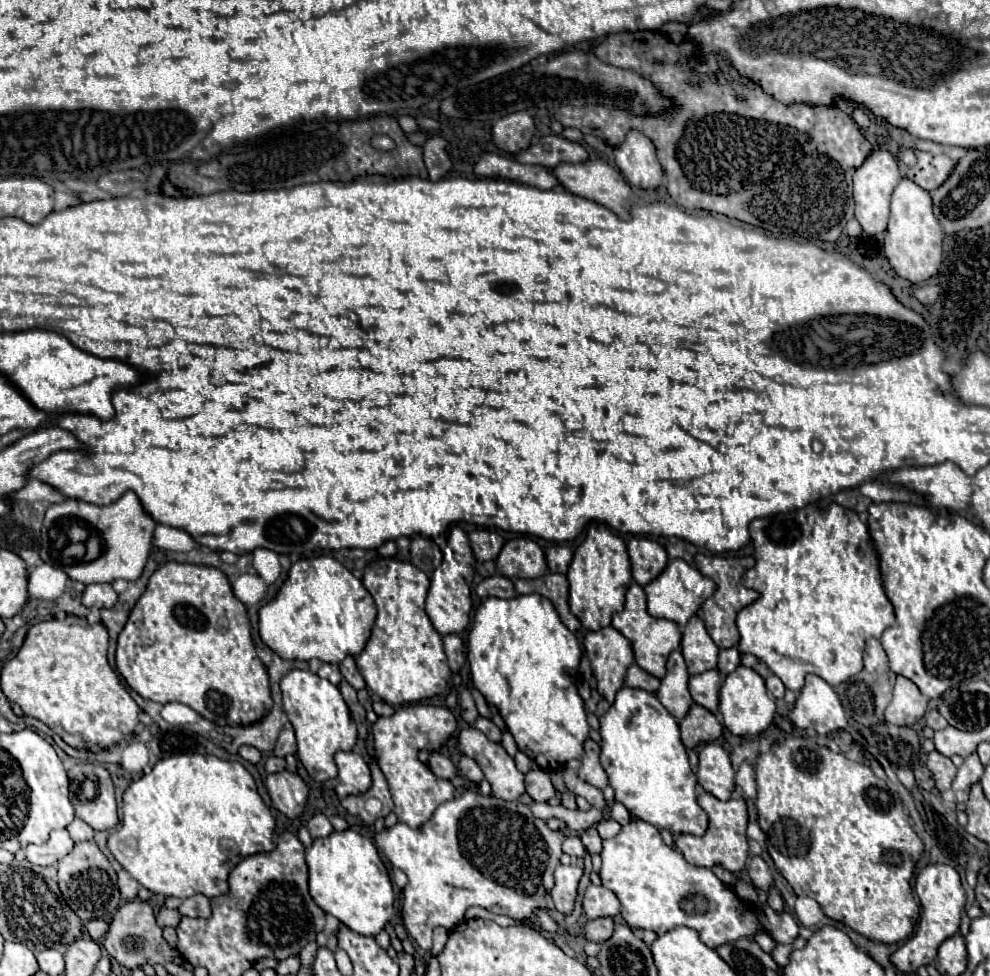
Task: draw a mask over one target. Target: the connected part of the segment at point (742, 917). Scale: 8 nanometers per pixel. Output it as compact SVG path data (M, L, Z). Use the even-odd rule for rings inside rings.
M630 821L620 829L620 833L612 839L604 841L602 849L602 885L612 889L622 903L620 915L626 919L630 927L650 929L658 935L674 927L690 927L700 933L702 943L712 949L718 949L726 943L736 943L738 939L754 939L758 931L762 931L758 919L758 907L742 901L734 889L724 885L712 869L690 865L684 855L668 847L658 829L646 821ZM700 893L710 901L708 915L686 915L680 909L680 901L690 895Z

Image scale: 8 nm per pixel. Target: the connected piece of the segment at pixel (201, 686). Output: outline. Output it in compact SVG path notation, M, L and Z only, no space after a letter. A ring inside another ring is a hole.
M168 561L152 573L144 595L118 635L116 669L140 697L162 705L170 701L184 703L216 725L250 725L272 707L268 673L250 637L246 605L234 597L226 575L206 565Z

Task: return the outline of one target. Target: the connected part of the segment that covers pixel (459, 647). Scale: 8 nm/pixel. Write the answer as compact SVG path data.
M444 635L444 651L448 657L450 669L456 673L466 661L466 647L458 635Z

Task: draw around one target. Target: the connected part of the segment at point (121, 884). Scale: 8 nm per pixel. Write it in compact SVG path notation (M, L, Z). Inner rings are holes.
M124 869L118 871L118 889L120 889L120 893L122 893L122 897L124 897L126 901L134 901L134 899L136 899L138 887L140 887L138 881L136 881L130 873L126 873Z

